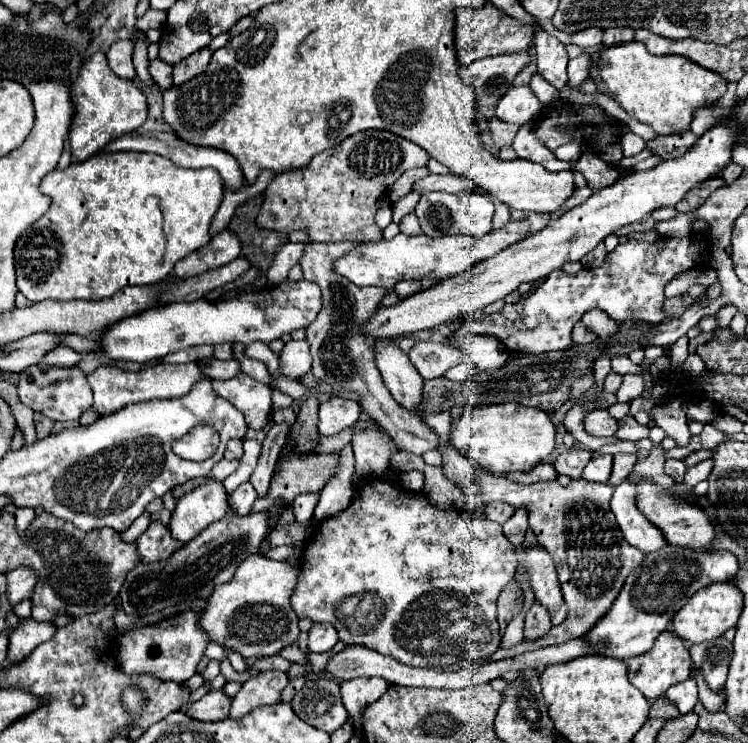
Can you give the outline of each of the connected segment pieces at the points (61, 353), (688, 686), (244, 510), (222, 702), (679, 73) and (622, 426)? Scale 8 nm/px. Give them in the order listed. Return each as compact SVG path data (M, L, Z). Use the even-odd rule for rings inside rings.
M55 347L43 355L43 363L51 365L51 367L59 367L59 365L61 367L73 367L79 361L81 361L81 355L69 347Z
M687 679L687 681L681 681L673 687L667 689L665 697L679 709L679 713L691 713L695 703L697 703L697 683L695 679Z
M249 481L241 483L233 493L233 505L239 515L247 515L249 507L253 507L255 499L257 499L257 491L253 489L253 485Z
M211 689L205 697L189 705L187 715L199 721L221 721L229 717L229 707L231 707L231 697L225 695L223 691Z
M631 41L601 51L599 59L593 55L591 77L601 93L609 93L633 119L647 123L659 135L673 135L689 129L693 113L715 105L727 93L727 81L697 65L691 59L677 55L651 55L643 43Z
M627 415L625 419L619 419L619 431L615 437L623 441L639 441L643 437L649 437L649 431L651 431L649 425L641 425L631 415Z

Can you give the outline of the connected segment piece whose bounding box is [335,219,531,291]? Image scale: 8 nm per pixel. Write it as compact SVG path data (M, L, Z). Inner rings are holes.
M527 219L509 221L501 229L491 229L481 239L473 239L469 235L443 235L443 237L417 235L417 237L413 237L413 235L399 233L391 241L381 239L375 243L363 243L361 247L357 247L351 253L347 253L345 257L341 257L335 263L335 271L341 273L343 277L347 277L355 285L361 285L361 287L377 285L377 287L385 287L387 291L393 289L393 285L403 279L431 277L431 279L443 281L443 279L465 273L475 263L481 263L481 261L501 253L509 245L523 241L527 235L531 235Z

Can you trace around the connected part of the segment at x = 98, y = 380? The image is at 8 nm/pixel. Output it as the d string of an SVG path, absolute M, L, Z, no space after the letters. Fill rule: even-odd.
M161 363L159 367L151 367L145 371L125 371L121 367L103 365L97 367L91 375L87 375L87 381L95 393L93 409L99 417L113 415L119 409L127 407L129 403L137 401L151 401L151 399L169 399L169 397L183 397L187 395L197 381L207 379L197 363Z

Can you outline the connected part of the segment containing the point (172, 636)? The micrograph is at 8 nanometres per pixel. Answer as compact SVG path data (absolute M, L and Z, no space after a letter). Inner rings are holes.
M183 611L155 625L139 627L117 639L117 663L125 673L151 673L163 681L183 683L197 673L197 665L205 655L209 635L199 627L197 611Z

